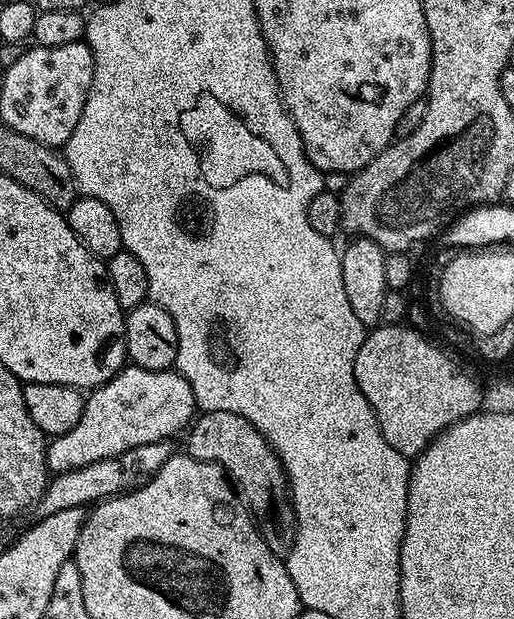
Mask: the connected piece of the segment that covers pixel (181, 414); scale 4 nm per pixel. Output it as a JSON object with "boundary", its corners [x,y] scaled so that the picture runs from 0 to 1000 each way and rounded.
{"boundary":[[[249,588],[202,622],[175,630],[150,690],[91,712],[91,756],[113,767],[189,748],[189,742],[226,738],[268,719],[323,712],[339,708],[346,693],[362,695],[381,667],[375,632],[348,601],[290,599]]]}

